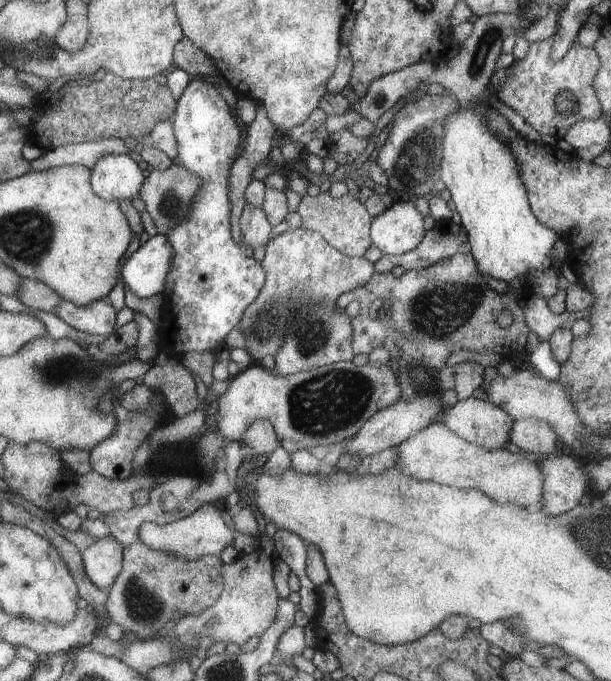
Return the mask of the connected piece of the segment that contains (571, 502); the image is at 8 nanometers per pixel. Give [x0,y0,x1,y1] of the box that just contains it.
[535,456,589,518]

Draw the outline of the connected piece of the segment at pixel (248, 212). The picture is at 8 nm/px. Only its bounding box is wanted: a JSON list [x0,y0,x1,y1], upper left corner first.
[239,204,271,252]

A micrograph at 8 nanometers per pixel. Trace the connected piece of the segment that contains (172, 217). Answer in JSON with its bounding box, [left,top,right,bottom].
[139,164,201,236]

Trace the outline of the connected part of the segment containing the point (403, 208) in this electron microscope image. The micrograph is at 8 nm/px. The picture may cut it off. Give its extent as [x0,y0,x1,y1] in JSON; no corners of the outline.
[369,202,425,254]

